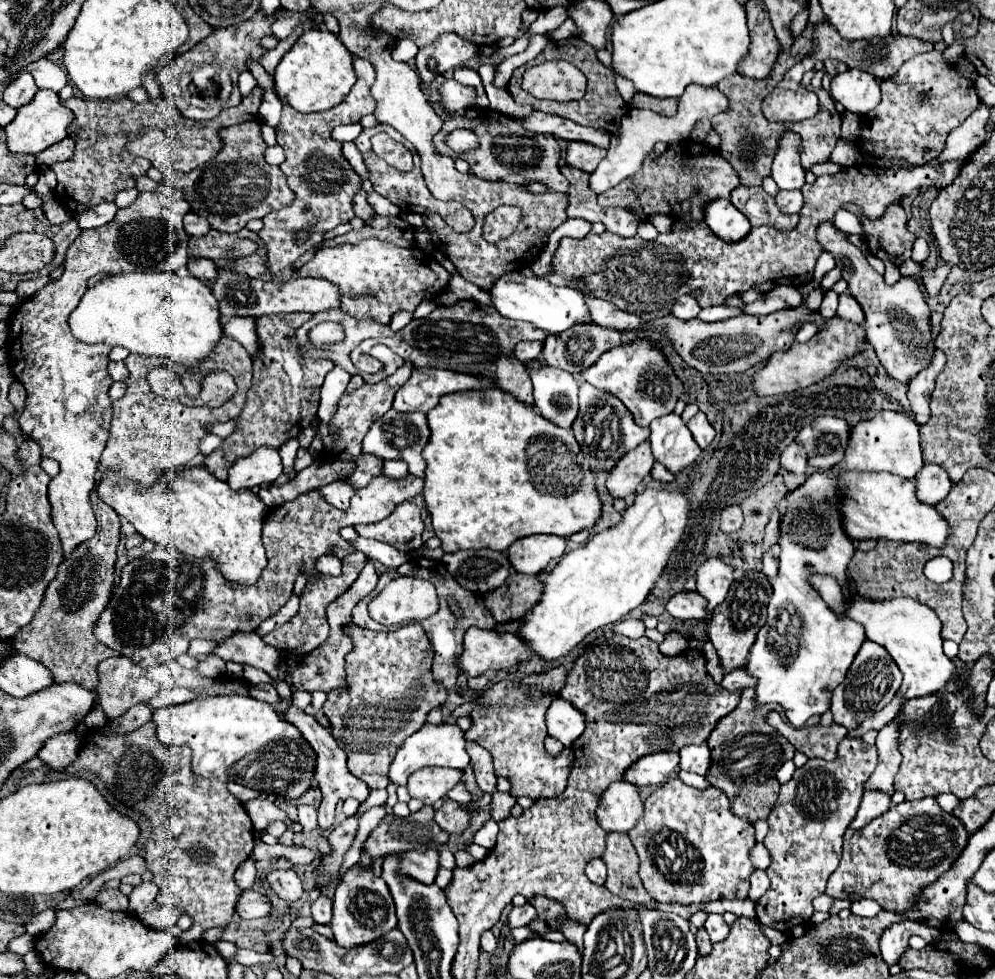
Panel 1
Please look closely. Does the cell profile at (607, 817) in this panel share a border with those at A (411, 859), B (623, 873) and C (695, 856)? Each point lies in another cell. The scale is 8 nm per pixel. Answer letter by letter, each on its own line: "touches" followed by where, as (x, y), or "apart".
A: apart
B: touches (616, 831)
C: touches (639, 818)

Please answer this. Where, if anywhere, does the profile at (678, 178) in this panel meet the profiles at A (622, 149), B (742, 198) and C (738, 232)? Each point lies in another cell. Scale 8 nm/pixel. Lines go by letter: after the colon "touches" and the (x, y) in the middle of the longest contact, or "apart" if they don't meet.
A: touches (630, 175)
B: touches (732, 190)
C: touches (709, 202)

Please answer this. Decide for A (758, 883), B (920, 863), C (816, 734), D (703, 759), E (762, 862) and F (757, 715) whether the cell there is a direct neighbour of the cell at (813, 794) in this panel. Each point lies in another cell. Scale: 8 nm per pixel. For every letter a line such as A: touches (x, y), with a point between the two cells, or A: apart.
A: touches (768, 887)
B: touches (840, 859)
C: touches (833, 756)
D: apart
E: touches (769, 854)
F: touches (774, 802)

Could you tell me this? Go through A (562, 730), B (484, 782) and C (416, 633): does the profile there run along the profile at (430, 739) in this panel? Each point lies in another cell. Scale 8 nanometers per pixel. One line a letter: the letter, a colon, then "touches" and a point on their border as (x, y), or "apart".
A: apart
B: touches (467, 753)
C: touches (398, 749)

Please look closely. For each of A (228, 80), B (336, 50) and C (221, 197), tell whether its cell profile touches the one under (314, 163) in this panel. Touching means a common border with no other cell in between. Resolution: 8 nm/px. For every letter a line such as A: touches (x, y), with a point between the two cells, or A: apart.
A: apart
B: touches (333, 106)
C: touches (290, 190)

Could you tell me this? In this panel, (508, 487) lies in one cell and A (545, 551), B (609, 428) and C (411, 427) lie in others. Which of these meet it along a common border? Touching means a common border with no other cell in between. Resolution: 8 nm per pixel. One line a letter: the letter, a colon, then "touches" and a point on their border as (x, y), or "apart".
A: touches (535, 534)
B: touches (582, 452)
C: touches (426, 445)

